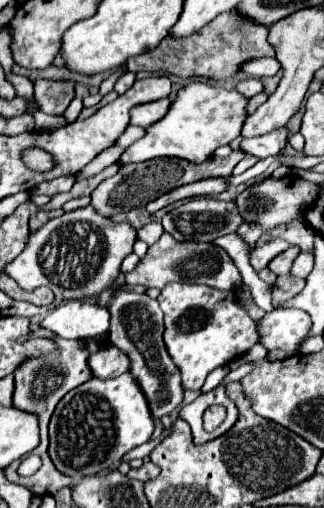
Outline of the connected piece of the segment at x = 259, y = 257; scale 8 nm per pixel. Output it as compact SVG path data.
M273 239L262 247L255 247L250 254L250 264L255 271L267 267L270 260L289 248L289 244L282 239Z

